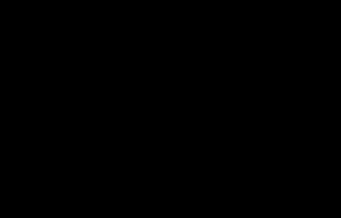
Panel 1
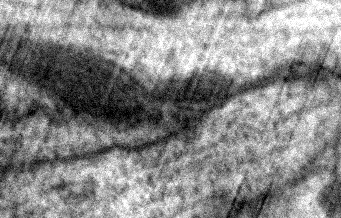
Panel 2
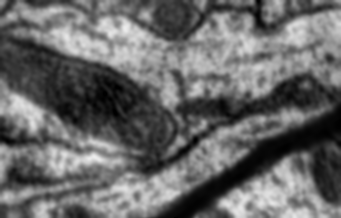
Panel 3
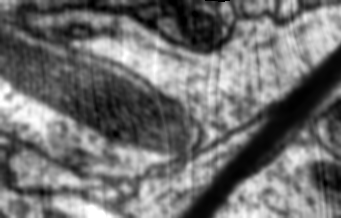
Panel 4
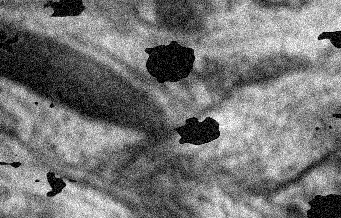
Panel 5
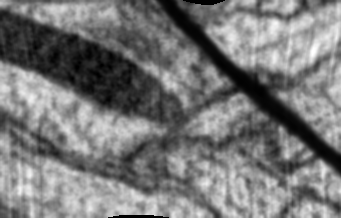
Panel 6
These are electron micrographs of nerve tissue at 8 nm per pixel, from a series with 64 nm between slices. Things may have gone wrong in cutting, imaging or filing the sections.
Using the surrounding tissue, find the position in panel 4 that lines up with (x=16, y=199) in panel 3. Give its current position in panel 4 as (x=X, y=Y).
(x=21, y=189)

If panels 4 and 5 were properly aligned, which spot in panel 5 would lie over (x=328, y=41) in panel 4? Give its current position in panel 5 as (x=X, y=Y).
(x=311, y=28)

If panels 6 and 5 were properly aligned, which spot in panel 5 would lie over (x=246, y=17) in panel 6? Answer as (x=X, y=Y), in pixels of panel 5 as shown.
(x=257, y=4)

